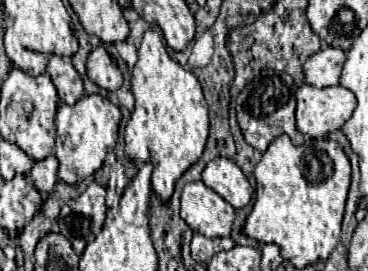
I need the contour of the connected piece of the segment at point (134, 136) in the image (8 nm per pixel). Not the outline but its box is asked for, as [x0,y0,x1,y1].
[124,29,208,199]

